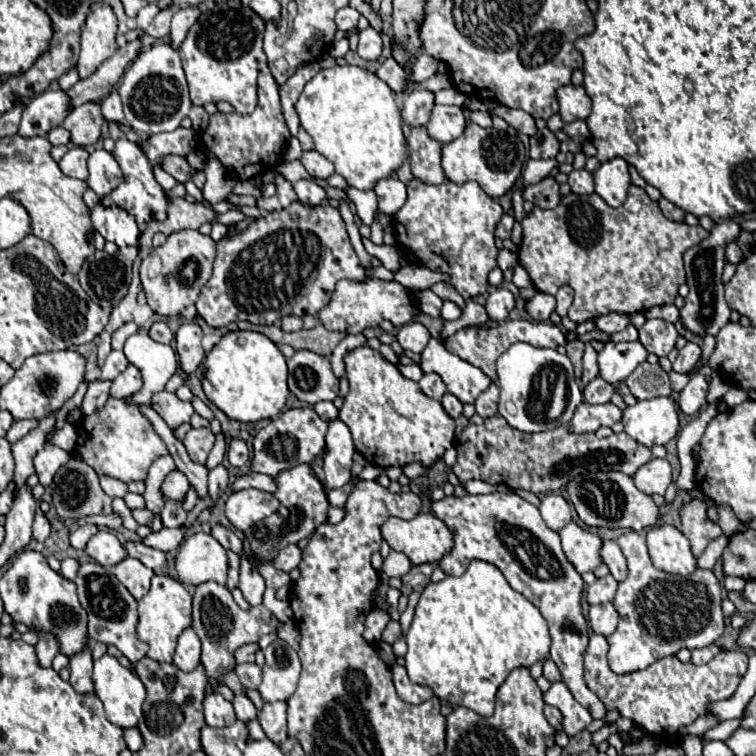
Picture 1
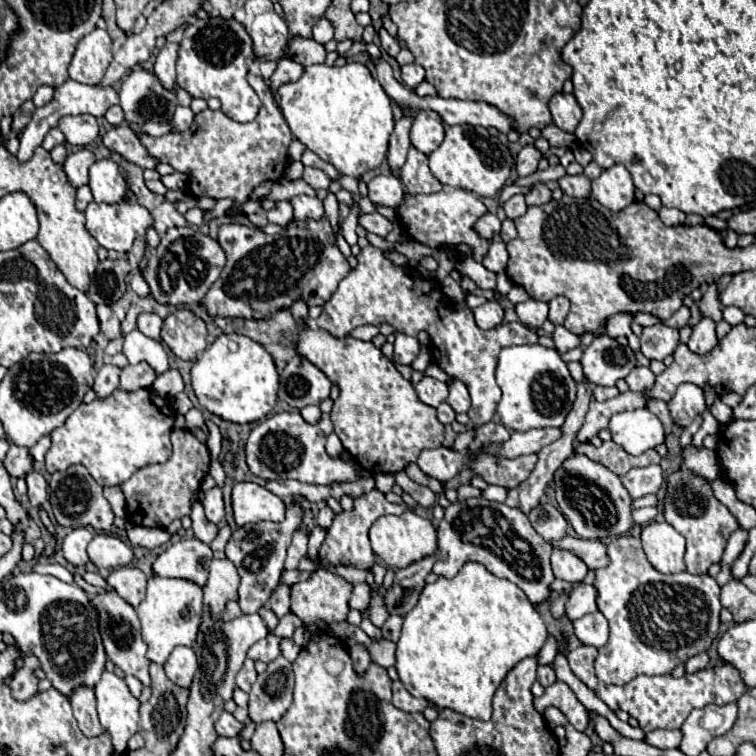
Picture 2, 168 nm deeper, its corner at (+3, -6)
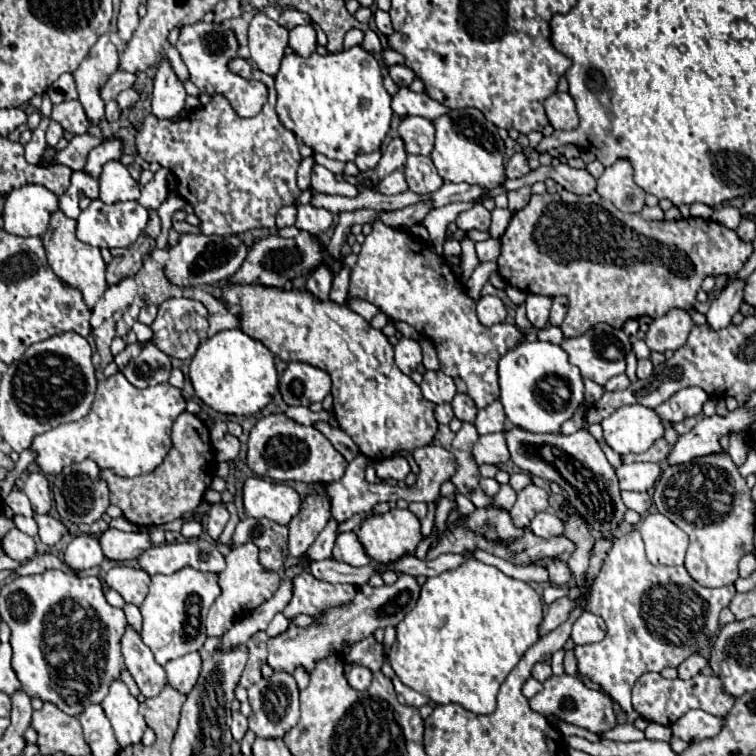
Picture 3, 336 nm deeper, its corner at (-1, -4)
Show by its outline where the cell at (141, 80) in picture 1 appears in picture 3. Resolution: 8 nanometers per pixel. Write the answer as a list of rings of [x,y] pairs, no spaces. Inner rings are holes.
[[[128,89],[128,91],[122,91],[122,93],[116,97],[116,103],[118,103],[118,107],[120,107],[122,111],[126,111],[126,109],[134,107],[138,99],[140,99],[138,91],[136,91],[136,89]]]

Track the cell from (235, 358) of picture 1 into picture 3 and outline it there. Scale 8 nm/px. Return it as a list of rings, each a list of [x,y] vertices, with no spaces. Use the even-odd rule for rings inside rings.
[[[240,329],[220,331],[198,345],[190,363],[190,381],[196,395],[214,411],[226,415],[254,415],[264,409],[278,391],[274,355]]]

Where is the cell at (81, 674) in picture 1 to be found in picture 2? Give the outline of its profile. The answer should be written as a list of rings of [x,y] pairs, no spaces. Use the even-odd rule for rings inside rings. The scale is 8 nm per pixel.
[[[80,685],[72,691],[70,695],[70,703],[74,709],[74,717],[82,729],[84,735],[94,737],[102,733],[102,725],[98,721],[98,713],[96,713],[96,697],[94,697],[94,689]]]

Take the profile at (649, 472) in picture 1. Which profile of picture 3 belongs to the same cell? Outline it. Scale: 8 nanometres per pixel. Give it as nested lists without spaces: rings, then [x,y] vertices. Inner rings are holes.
[[[630,463],[616,469],[620,489],[628,491],[650,491],[660,477],[660,467],[656,463]]]

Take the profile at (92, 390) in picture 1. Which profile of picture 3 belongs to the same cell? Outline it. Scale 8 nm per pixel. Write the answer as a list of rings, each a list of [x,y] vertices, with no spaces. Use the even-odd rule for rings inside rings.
[[[136,341],[136,343],[128,345],[128,347],[126,347],[126,349],[124,349],[120,355],[116,355],[116,357],[114,357],[114,361],[118,363],[118,367],[120,367],[120,369],[124,369],[124,365],[126,365],[130,359],[134,359],[134,357],[140,353],[140,349],[142,349],[142,347],[140,347],[140,343]]]

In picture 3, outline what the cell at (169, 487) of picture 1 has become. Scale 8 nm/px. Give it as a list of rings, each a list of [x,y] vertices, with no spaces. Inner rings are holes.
[[[182,411],[172,427],[172,451],[166,455],[164,463],[148,473],[138,477],[120,477],[110,469],[102,469],[100,477],[108,483],[110,503],[118,505],[124,517],[134,525],[162,525],[178,519],[182,513],[196,509],[202,501],[204,491],[210,487],[216,475],[216,459],[210,445],[210,435],[206,423],[188,411]]]

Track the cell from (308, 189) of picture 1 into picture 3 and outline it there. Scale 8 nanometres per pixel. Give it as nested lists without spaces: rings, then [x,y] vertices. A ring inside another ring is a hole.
[[[298,205],[296,227],[300,231],[308,231],[310,235],[318,237],[324,231],[328,231],[328,227],[332,225],[332,221],[334,221],[334,217],[326,209],[316,209],[312,205]]]

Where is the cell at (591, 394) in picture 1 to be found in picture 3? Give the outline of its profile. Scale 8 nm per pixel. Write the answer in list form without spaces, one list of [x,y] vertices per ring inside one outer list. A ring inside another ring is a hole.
[[[620,373],[620,375],[612,377],[612,379],[604,385],[604,389],[606,389],[606,391],[618,391],[618,389],[626,389],[628,385],[630,385],[630,379],[626,377],[626,373]]]

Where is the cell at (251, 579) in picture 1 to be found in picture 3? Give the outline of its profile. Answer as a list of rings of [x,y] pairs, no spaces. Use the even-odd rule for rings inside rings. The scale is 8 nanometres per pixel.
[[[244,517],[236,525],[236,535],[232,537],[232,545],[240,543],[256,543],[260,547],[260,563],[272,571],[282,571],[282,563],[288,551],[288,529],[278,525],[272,519],[254,519]]]

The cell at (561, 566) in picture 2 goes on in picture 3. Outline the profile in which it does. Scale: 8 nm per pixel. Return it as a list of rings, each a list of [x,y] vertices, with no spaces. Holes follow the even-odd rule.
[[[550,559],[546,563],[546,569],[548,569],[548,575],[550,575],[550,583],[552,585],[558,585],[558,587],[564,587],[568,581],[570,581],[570,567],[560,561],[560,559]]]

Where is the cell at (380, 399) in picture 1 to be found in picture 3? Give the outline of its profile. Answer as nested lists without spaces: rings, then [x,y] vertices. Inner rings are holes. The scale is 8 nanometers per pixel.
[[[224,283],[220,285],[222,301],[228,305],[238,305],[238,321],[240,329],[262,341],[276,357],[282,361],[302,361],[326,371],[332,379],[332,397],[334,397],[334,415],[340,423],[340,429],[346,431],[352,441],[358,445],[360,453],[368,459],[386,459],[392,457],[394,451],[414,451],[424,447],[432,441],[438,431],[438,423],[432,415],[434,403],[428,403],[422,397],[420,387],[404,375],[394,363],[394,347],[386,339],[380,329],[374,329],[364,317],[354,313],[346,303],[338,305],[330,299],[320,301],[310,291],[300,289],[278,289],[278,287],[264,287],[264,285],[238,285],[238,283]]]

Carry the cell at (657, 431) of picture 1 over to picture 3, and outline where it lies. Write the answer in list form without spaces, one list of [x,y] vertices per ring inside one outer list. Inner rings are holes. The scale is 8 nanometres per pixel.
[[[640,405],[620,407],[600,425],[604,443],[620,455],[644,453],[656,439],[664,437],[660,417],[652,409]]]

